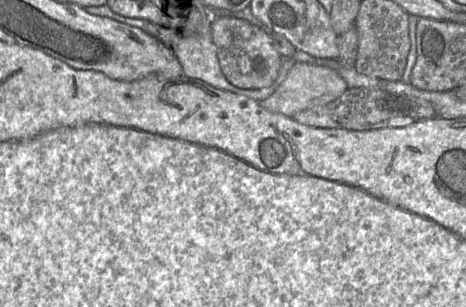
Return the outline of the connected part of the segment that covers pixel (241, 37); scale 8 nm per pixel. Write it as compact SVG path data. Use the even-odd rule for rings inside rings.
M221 16L211 23L211 34L221 71L232 85L242 89L260 89L273 84L283 59L262 29L243 19Z

